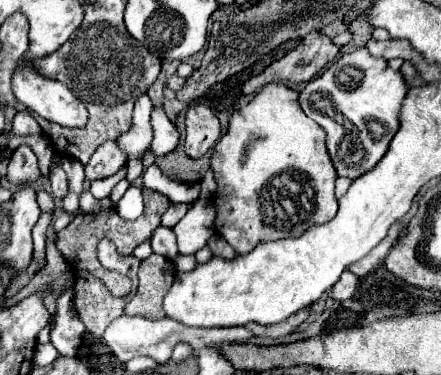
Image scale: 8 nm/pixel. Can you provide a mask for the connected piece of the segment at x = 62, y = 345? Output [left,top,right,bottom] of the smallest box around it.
[50,288,86,356]

